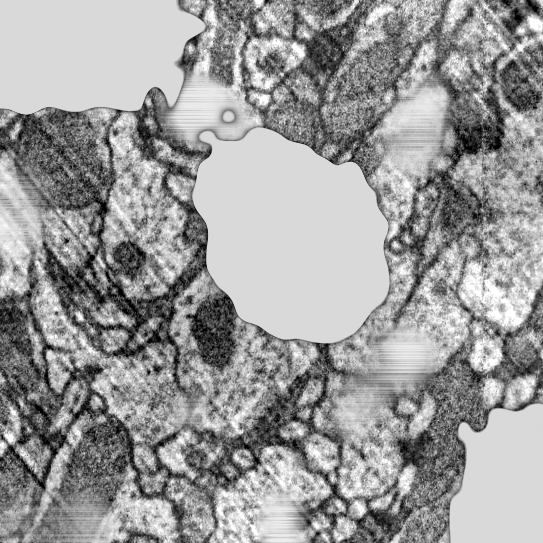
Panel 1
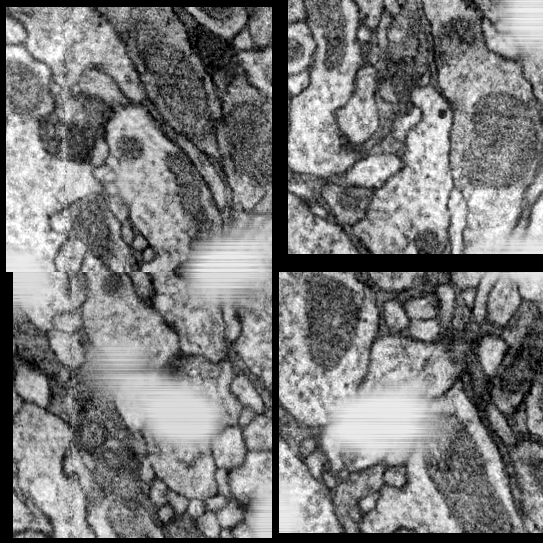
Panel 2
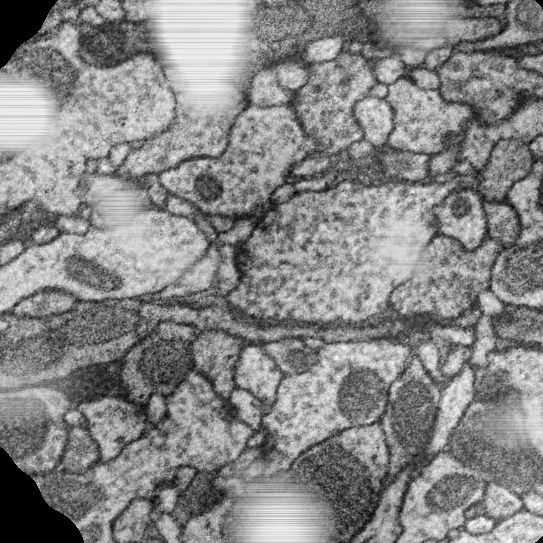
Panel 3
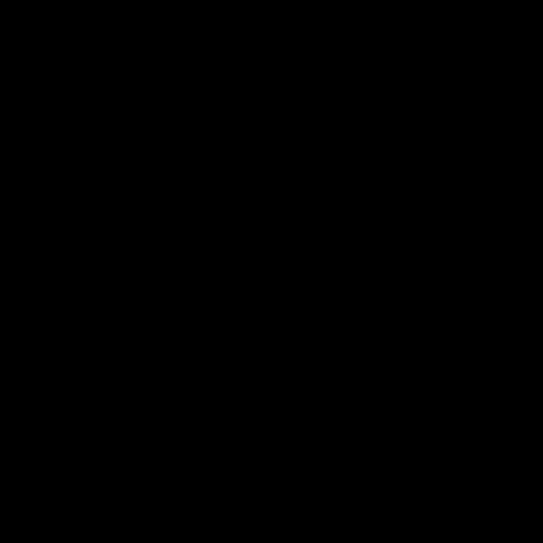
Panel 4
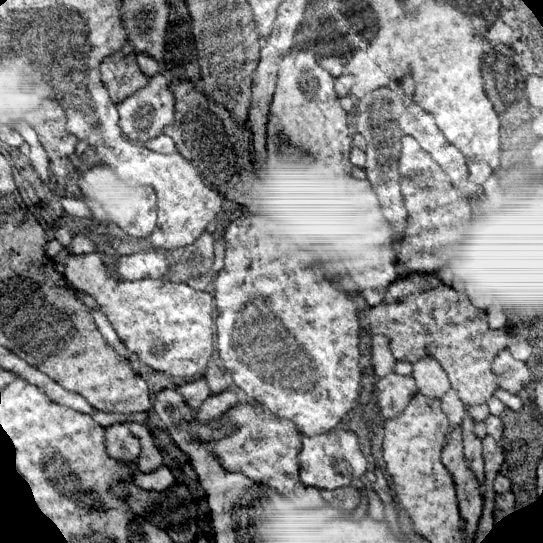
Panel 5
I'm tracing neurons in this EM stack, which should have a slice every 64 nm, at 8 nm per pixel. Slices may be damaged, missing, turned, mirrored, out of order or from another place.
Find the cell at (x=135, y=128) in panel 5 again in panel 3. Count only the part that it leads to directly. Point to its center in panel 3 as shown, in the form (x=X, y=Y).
(x=113, y=422)

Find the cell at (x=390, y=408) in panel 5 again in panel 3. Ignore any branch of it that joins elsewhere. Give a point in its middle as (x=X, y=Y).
(x=362, y=148)

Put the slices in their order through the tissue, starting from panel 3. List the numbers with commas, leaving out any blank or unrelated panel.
3, 1, 2, 5

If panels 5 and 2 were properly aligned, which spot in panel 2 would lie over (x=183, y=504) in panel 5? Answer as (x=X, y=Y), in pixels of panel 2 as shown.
(x=492, y=387)

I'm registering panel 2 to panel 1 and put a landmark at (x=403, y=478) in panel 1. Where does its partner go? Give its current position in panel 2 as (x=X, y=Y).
(x=151, y=472)

